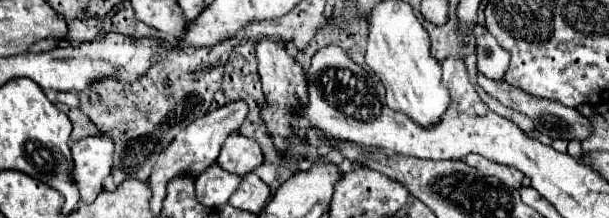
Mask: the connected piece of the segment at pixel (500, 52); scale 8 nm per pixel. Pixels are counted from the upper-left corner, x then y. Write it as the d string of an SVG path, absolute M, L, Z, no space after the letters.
M485 30L477 42L475 42L475 54L477 54L477 70L489 80L503 80L505 70L509 66L509 50L505 50L497 40Z

